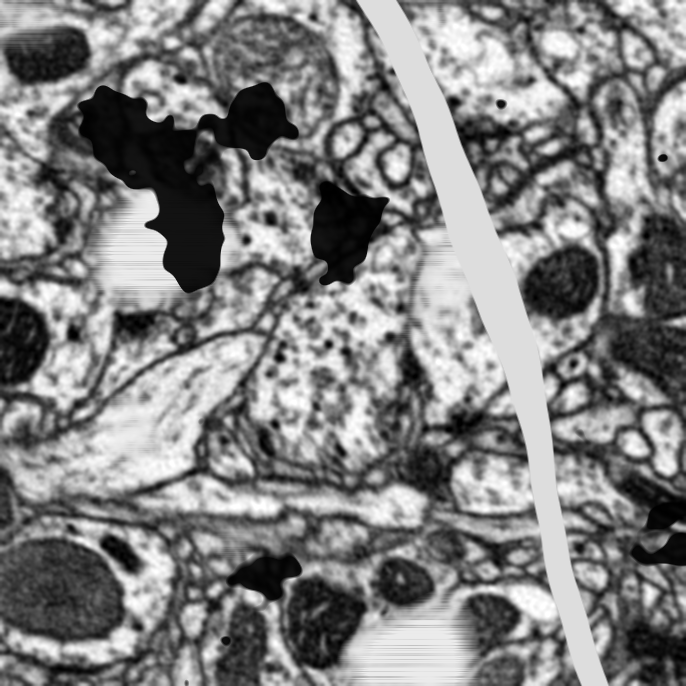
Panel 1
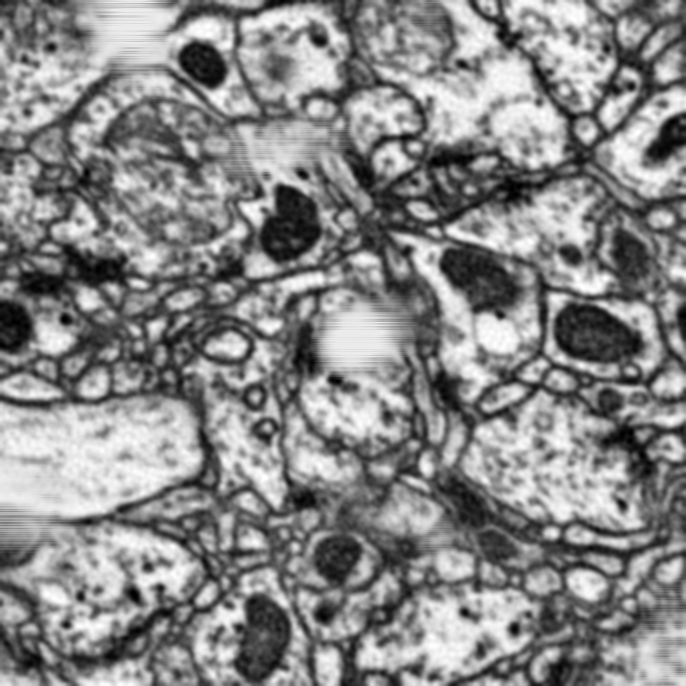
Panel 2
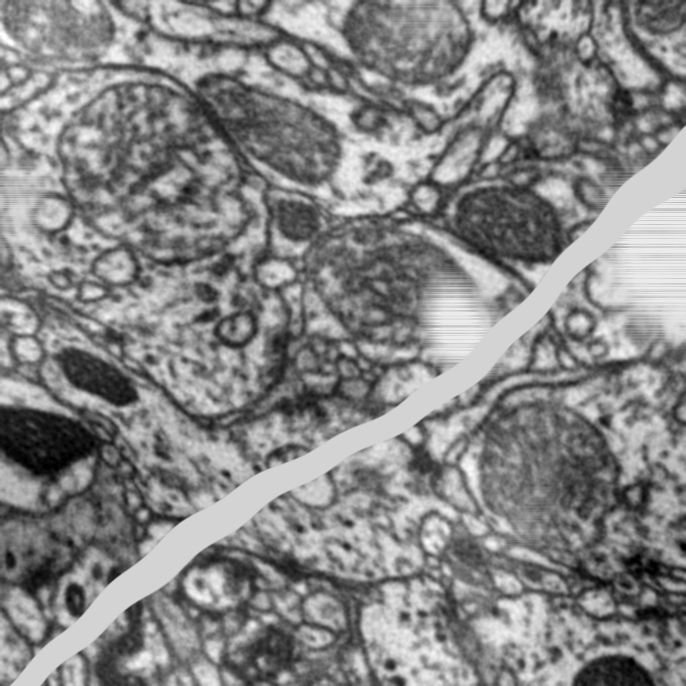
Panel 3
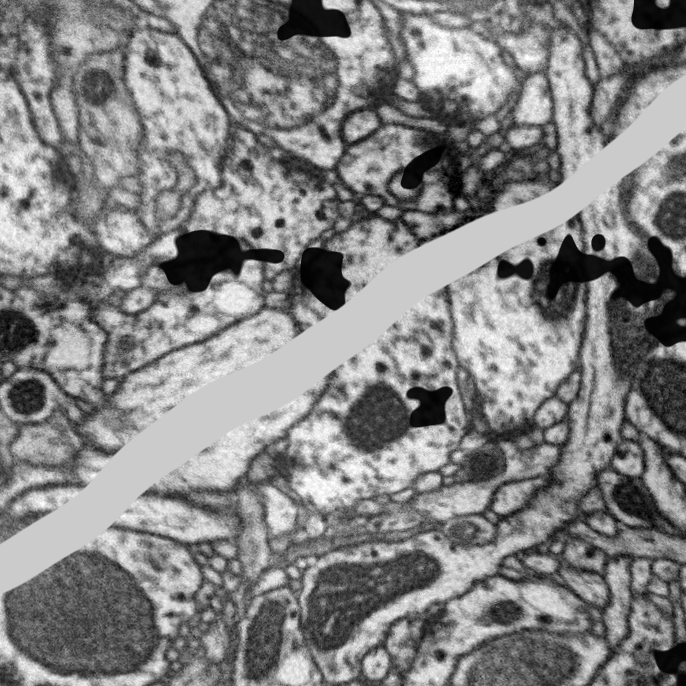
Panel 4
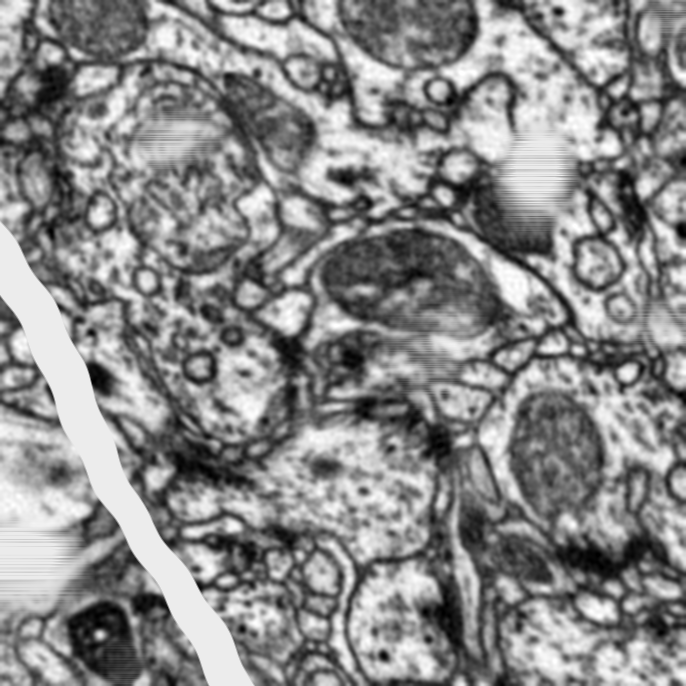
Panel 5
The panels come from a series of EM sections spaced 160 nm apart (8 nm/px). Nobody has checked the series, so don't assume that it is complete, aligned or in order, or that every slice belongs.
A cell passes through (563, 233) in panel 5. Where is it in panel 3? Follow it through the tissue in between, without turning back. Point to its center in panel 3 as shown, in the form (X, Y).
(526, 229)

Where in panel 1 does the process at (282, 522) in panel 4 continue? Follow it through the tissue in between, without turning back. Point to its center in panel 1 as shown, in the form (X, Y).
(223, 455)

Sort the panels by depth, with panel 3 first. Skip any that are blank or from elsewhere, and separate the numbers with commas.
3, 5, 2, 1, 4

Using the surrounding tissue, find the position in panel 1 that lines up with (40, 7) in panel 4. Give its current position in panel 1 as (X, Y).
(29, 51)

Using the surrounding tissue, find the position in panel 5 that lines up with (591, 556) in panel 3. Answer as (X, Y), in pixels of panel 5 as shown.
(596, 556)

